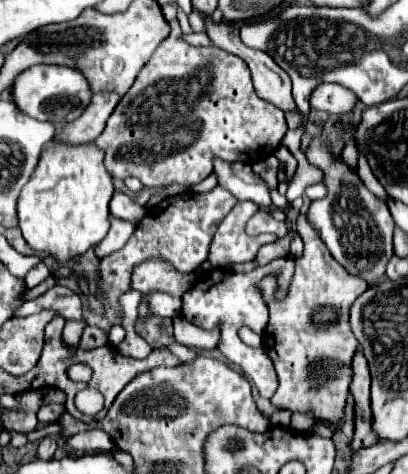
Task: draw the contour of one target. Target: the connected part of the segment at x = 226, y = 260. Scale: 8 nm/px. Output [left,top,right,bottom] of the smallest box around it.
[207,201,277,267]

